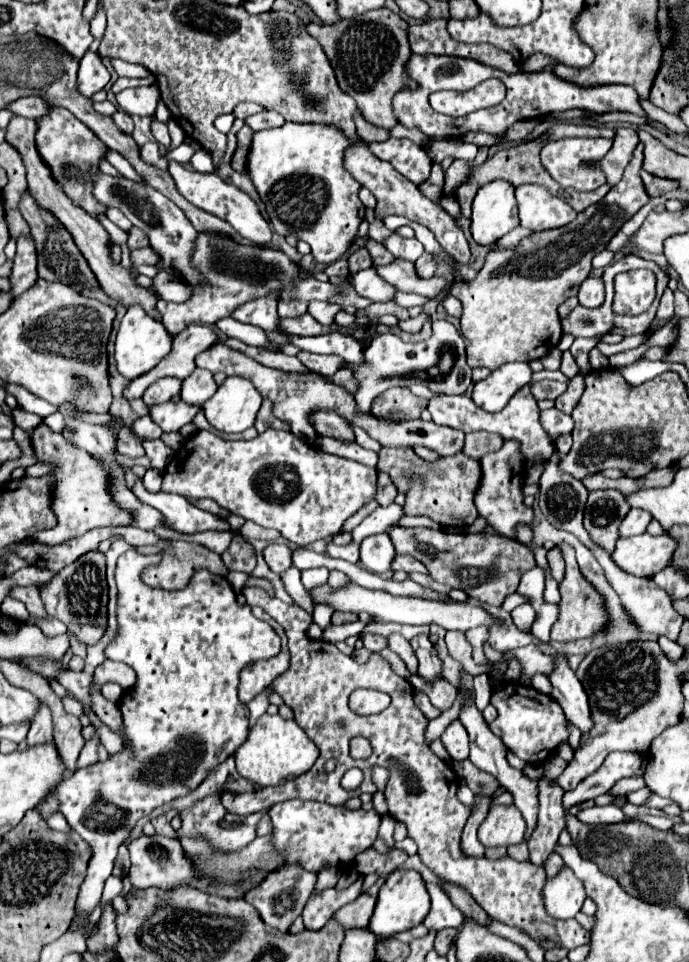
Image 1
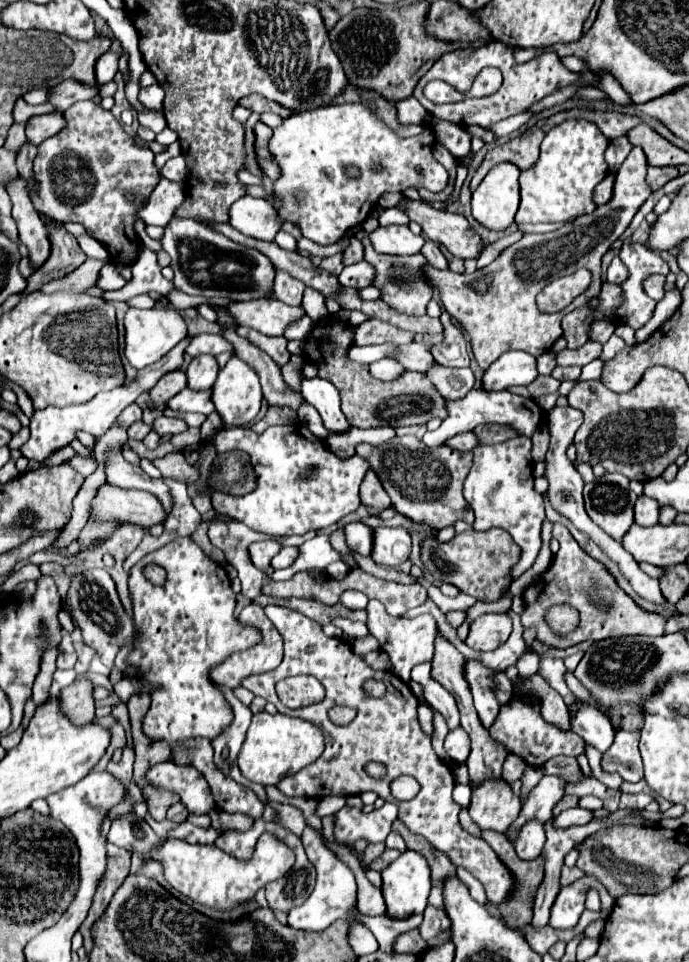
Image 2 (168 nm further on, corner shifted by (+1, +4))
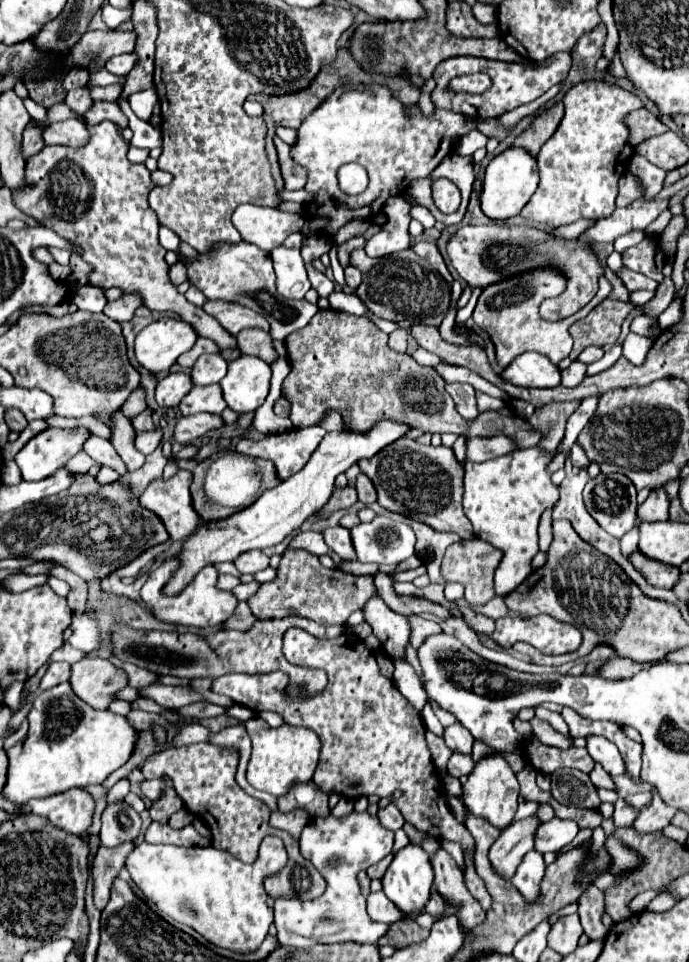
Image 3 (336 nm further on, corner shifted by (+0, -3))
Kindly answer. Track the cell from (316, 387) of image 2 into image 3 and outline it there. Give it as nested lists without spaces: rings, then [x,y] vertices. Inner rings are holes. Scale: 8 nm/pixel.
[[[382,419],[368,432],[332,431],[327,433],[302,471],[282,481],[278,487],[266,489],[250,507],[230,515],[228,519],[204,521],[198,527],[198,531],[188,541],[184,541],[182,549],[178,551],[176,557],[180,559],[180,567],[176,569],[176,575],[172,575],[172,579],[164,585],[164,595],[178,595],[194,579],[194,575],[206,565],[234,561],[238,555],[246,551],[264,549],[264,547],[272,547],[280,543],[288,533],[298,529],[310,515],[314,515],[328,503],[334,491],[334,481],[340,473],[350,469],[360,459],[376,455],[380,449],[404,437],[408,431],[410,427],[406,423],[400,423],[394,419]]]

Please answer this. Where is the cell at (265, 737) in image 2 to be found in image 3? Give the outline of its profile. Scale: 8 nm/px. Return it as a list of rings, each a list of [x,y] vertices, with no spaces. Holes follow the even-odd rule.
[[[252,717],[244,725],[252,739],[252,757],[246,775],[252,787],[280,797],[288,793],[288,789],[294,783],[306,783],[312,779],[320,755],[320,739],[312,729],[292,727],[292,725],[282,725],[278,729],[272,729],[260,717]]]

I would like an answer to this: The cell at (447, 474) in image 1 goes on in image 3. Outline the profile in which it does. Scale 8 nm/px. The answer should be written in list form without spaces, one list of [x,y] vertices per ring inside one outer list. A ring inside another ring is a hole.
[[[402,437],[384,447],[384,451],[378,451],[374,457],[358,461],[358,467],[370,477],[378,493],[378,503],[388,511],[422,521],[436,531],[454,531],[462,539],[474,537],[472,525],[462,511],[464,467],[448,447],[420,445],[414,439]]]

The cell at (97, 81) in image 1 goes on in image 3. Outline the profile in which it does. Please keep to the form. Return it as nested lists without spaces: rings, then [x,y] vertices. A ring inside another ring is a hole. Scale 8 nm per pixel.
[[[122,53],[122,55],[116,55],[112,59],[106,61],[106,69],[114,75],[128,75],[132,71],[132,67],[136,67],[138,63],[138,55],[136,53]]]

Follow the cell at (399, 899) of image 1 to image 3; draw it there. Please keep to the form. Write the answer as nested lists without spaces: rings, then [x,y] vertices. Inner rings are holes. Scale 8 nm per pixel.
[[[414,843],[394,853],[388,871],[382,877],[386,897],[402,911],[412,913],[424,909],[434,885],[430,855]]]

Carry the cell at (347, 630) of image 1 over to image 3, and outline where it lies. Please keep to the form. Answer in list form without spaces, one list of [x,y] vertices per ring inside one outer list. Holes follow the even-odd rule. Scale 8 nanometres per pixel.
[[[372,595],[364,605],[364,621],[372,627],[384,651],[404,659],[404,647],[410,637],[410,625],[404,615],[394,613],[378,595]]]

